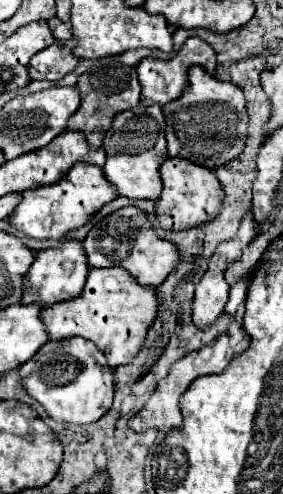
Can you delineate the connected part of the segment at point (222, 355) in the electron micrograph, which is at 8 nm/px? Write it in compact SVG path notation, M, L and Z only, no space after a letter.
M232 322L230 328L228 328L228 332L226 332L224 336L220 336L220 338L214 340L212 344L200 348L198 352L192 352L192 354L184 356L184 358L178 360L176 364L172 364L168 376L166 376L164 380L160 380L158 388L152 392L150 400L146 402L146 406L144 406L134 418L128 420L128 428L136 430L136 432L144 432L144 430L148 430L148 428L156 428L156 430L160 430L160 432L164 432L164 434L168 434L168 432L172 432L172 430L178 430L178 428L182 426L180 396L186 392L186 388L188 388L196 378L200 378L200 376L208 376L208 374L212 374L212 372L216 374L216 372L224 370L224 368L232 362L232 358L234 358L236 354L242 354L242 352L248 348L248 342L250 342L250 338L248 338L248 334L242 330L242 326L240 326L238 322Z

